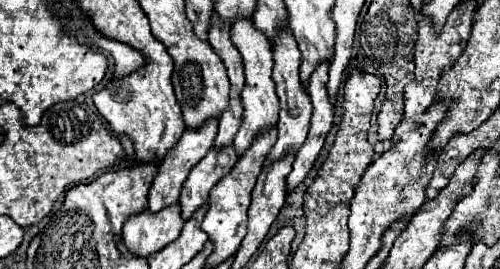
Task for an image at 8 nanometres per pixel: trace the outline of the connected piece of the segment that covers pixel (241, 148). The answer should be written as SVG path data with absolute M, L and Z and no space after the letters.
M243 18L243 22L235 22L231 26L231 42L243 56L243 66L245 66L245 86L241 90L241 102L243 102L243 122L241 128L233 140L233 146L237 154L241 156L249 144L269 126L275 126L279 120L279 98L275 92L275 82L271 78L271 68L273 68L273 54L271 54L271 42L267 36L255 28L251 18Z

